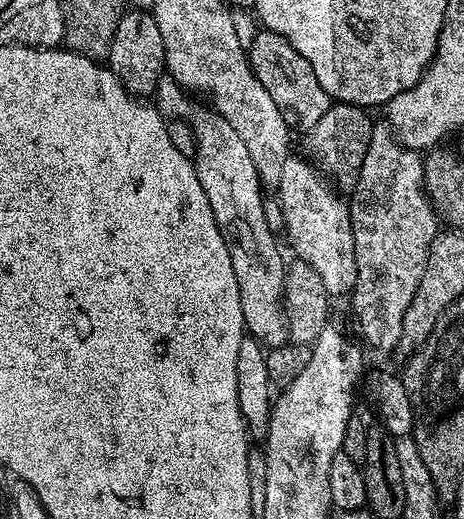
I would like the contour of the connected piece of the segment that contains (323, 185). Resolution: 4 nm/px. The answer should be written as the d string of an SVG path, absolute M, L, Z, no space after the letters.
M304 156L287 158L283 166L281 185L276 188L275 194L281 203L283 234L289 237L289 246L297 253L294 255L300 261L311 264L311 268L315 268L315 272L319 272L319 276L323 280L323 288L327 288L330 296L348 295L357 279L355 240L351 228L348 201L338 193L333 183Z

